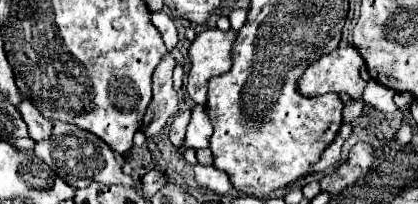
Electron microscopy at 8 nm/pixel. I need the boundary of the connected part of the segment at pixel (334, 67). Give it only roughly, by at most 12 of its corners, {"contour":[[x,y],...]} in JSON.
{"contour":[[354,46],[314,60],[298,80],[306,98],[362,98],[362,56]]}

